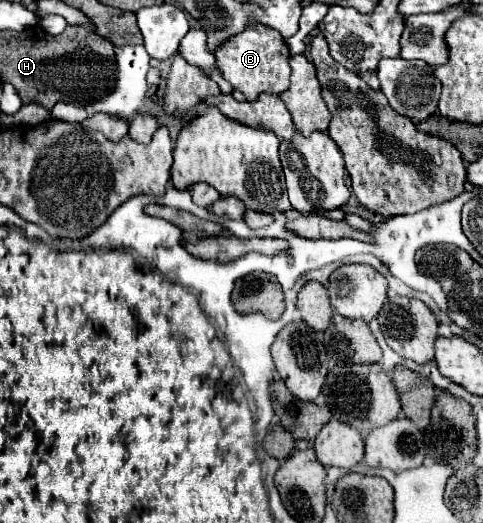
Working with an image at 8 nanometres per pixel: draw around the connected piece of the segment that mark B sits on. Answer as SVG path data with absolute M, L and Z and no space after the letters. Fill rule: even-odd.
M248 25L242 33L230 37L230 41L224 41L222 47L214 51L214 57L216 69L220 69L222 77L230 81L234 89L242 91L248 101L258 99L262 93L280 95L290 85L290 51L284 39L266 25Z

